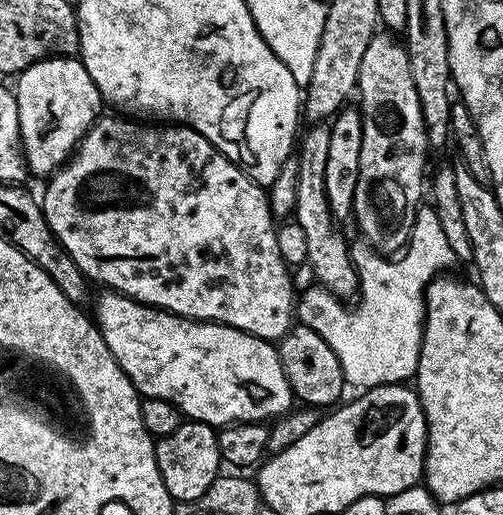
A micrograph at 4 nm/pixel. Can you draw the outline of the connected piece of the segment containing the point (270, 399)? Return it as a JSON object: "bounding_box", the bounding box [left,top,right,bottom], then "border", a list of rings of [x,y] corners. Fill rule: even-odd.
{"bounding_box":[94,291,293,427],"border":[[[103,291],[94,298],[94,320],[99,326],[105,343],[117,359],[121,371],[135,385],[143,397],[156,397],[173,403],[184,418],[200,421],[212,427],[226,427],[245,421],[260,423],[278,419],[293,405],[289,379],[281,367],[278,348],[270,341],[262,341],[252,333],[221,325],[213,321],[192,321],[178,317],[164,309],[143,305],[120,293]]]}

